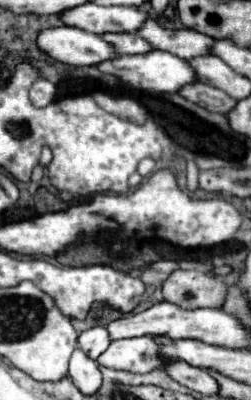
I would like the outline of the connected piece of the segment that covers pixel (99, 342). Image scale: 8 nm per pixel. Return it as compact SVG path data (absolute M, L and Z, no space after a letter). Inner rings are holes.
M93 326L93 328L79 334L77 344L89 358L95 360L101 352L105 352L105 348L111 344L111 340L109 340L109 334L103 326Z

